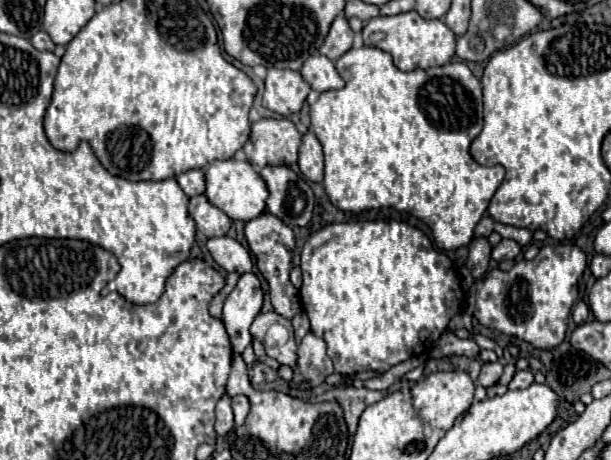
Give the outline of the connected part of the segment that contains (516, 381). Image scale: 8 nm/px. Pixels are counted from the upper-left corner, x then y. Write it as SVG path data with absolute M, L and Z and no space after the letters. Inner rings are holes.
M522 370L522 372L516 372L516 374L514 374L514 378L510 380L508 388L510 388L510 390L516 390L516 388L528 388L532 382L534 382L532 372L530 372L530 370Z

